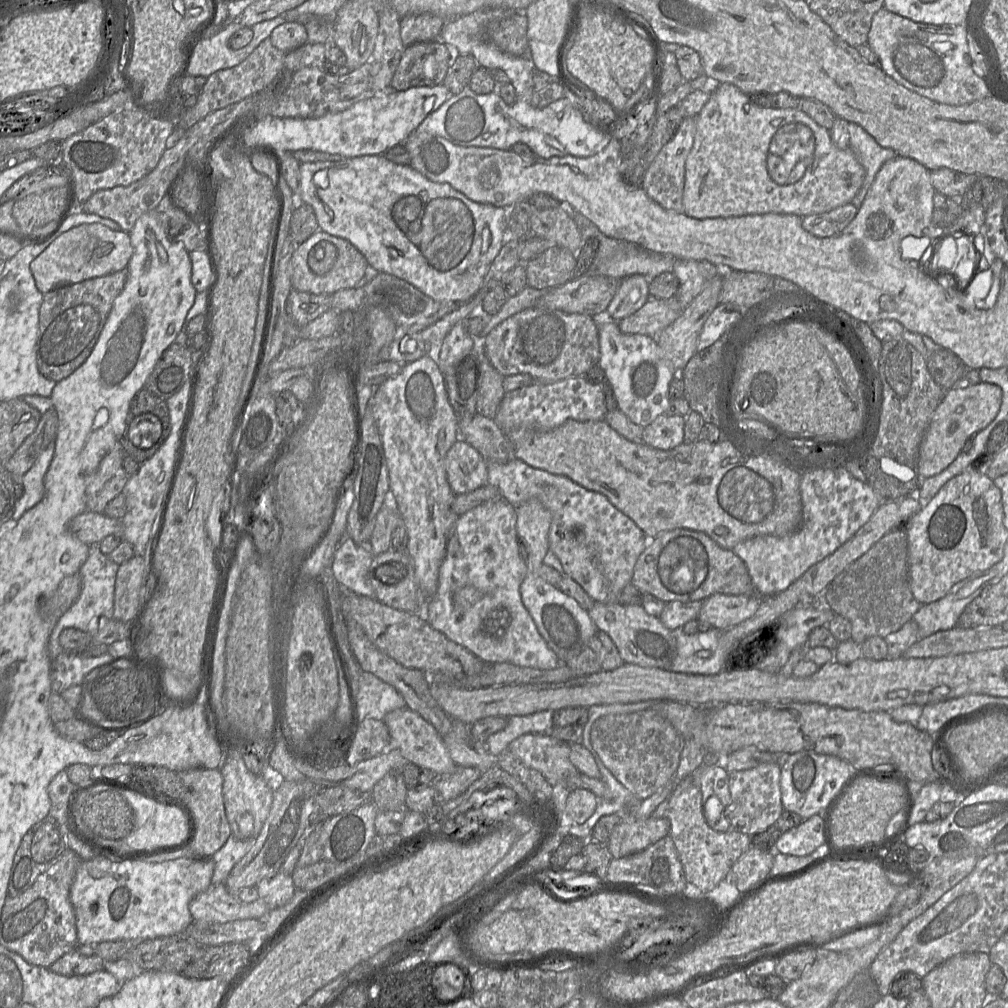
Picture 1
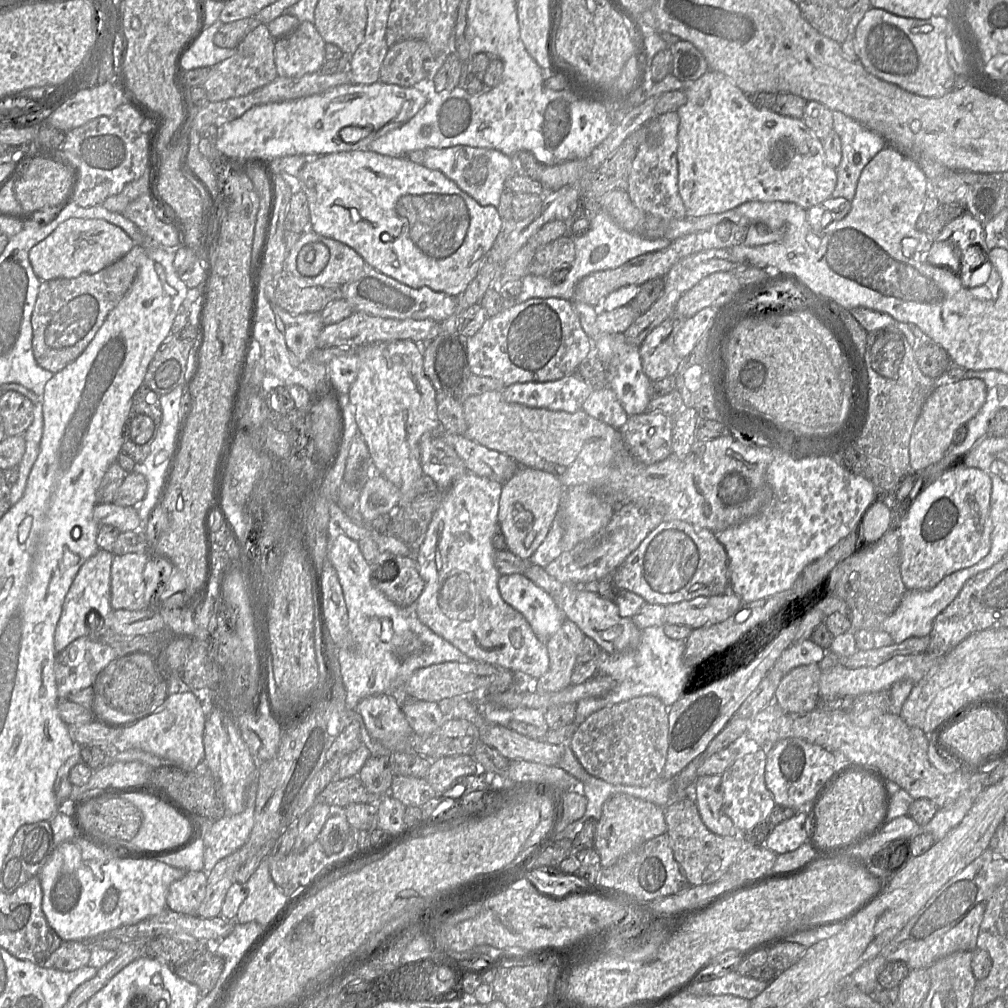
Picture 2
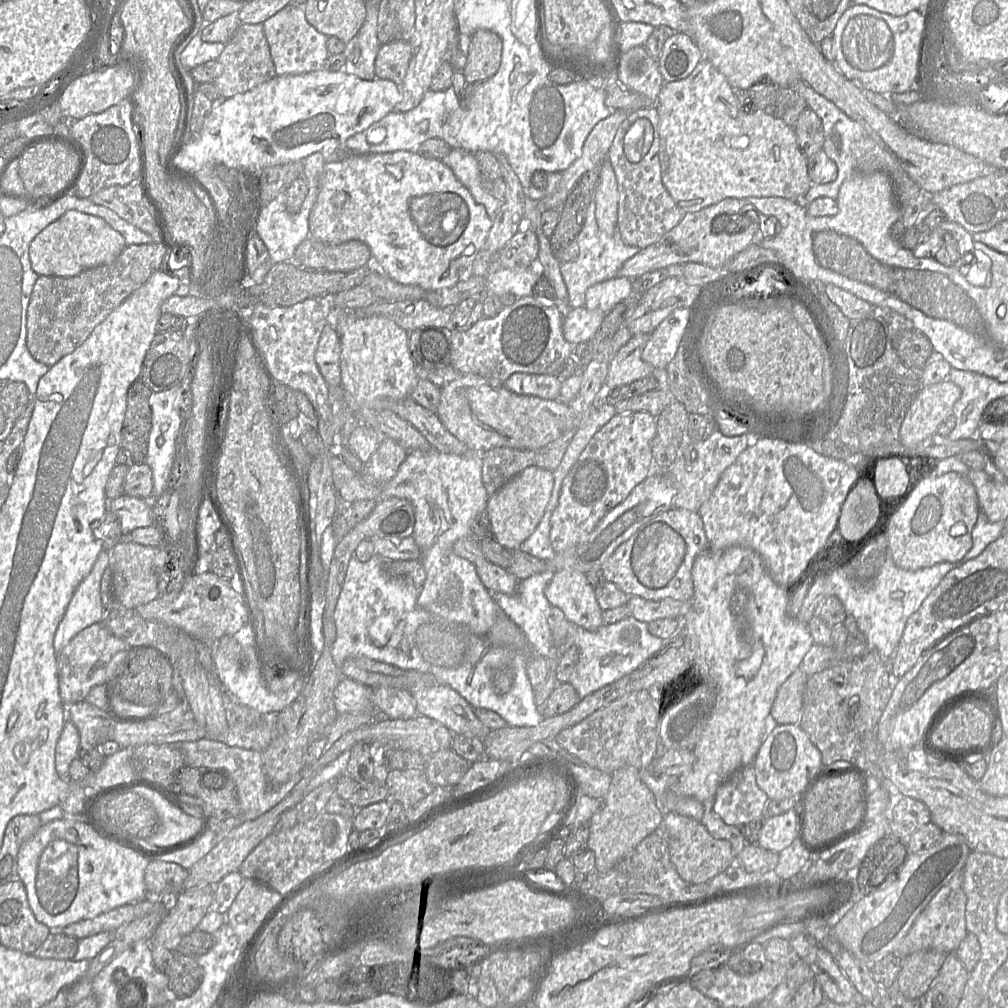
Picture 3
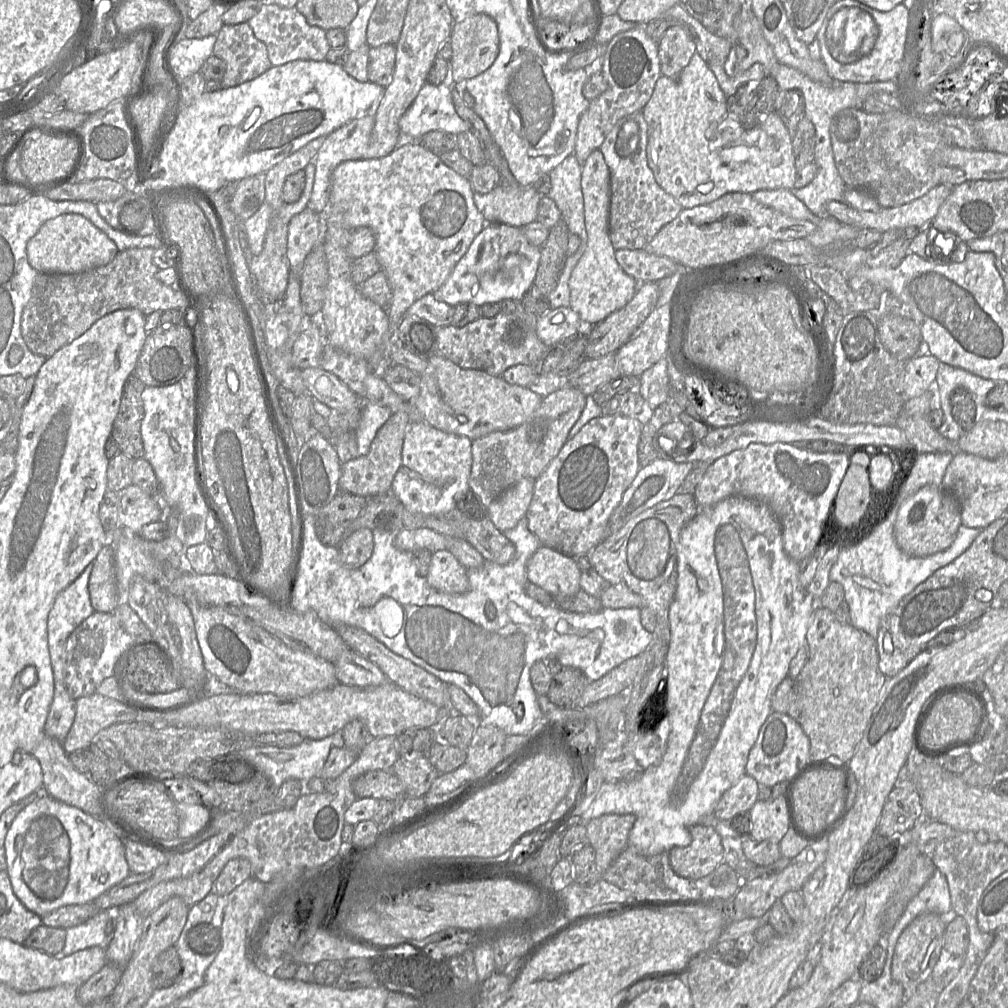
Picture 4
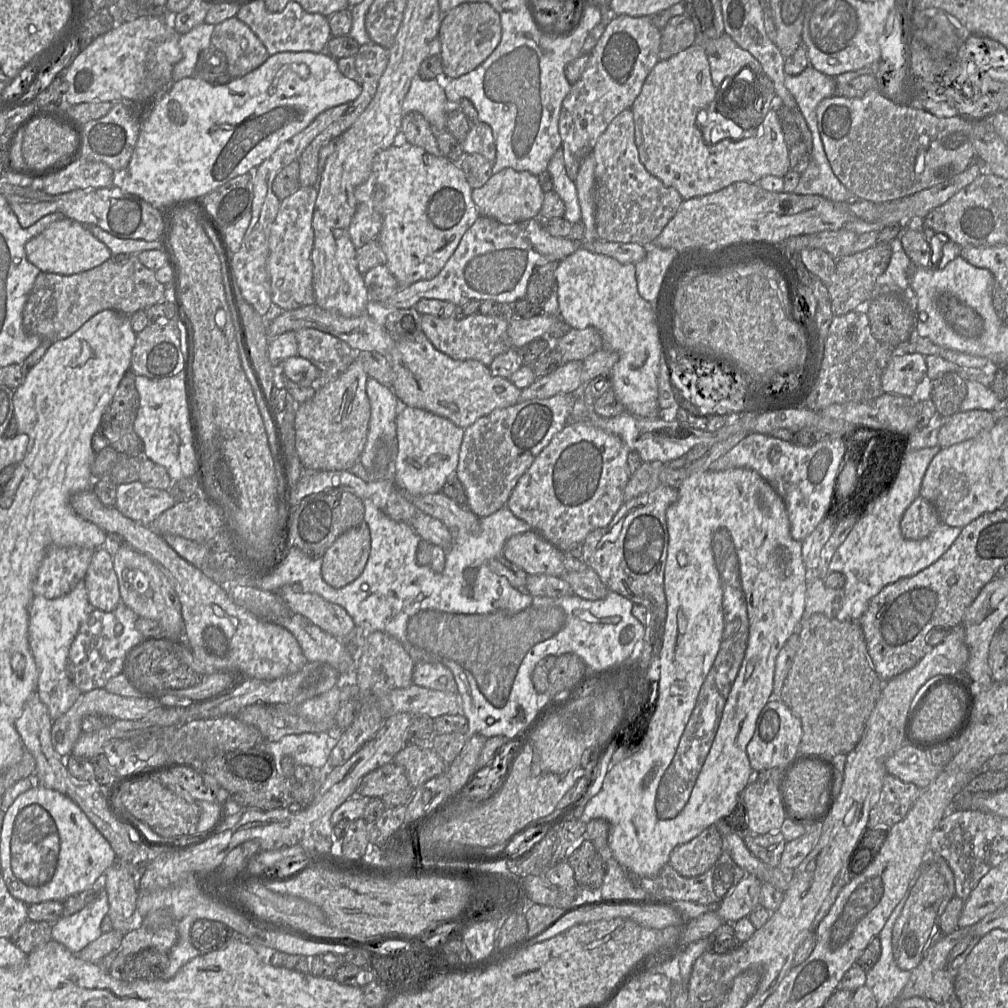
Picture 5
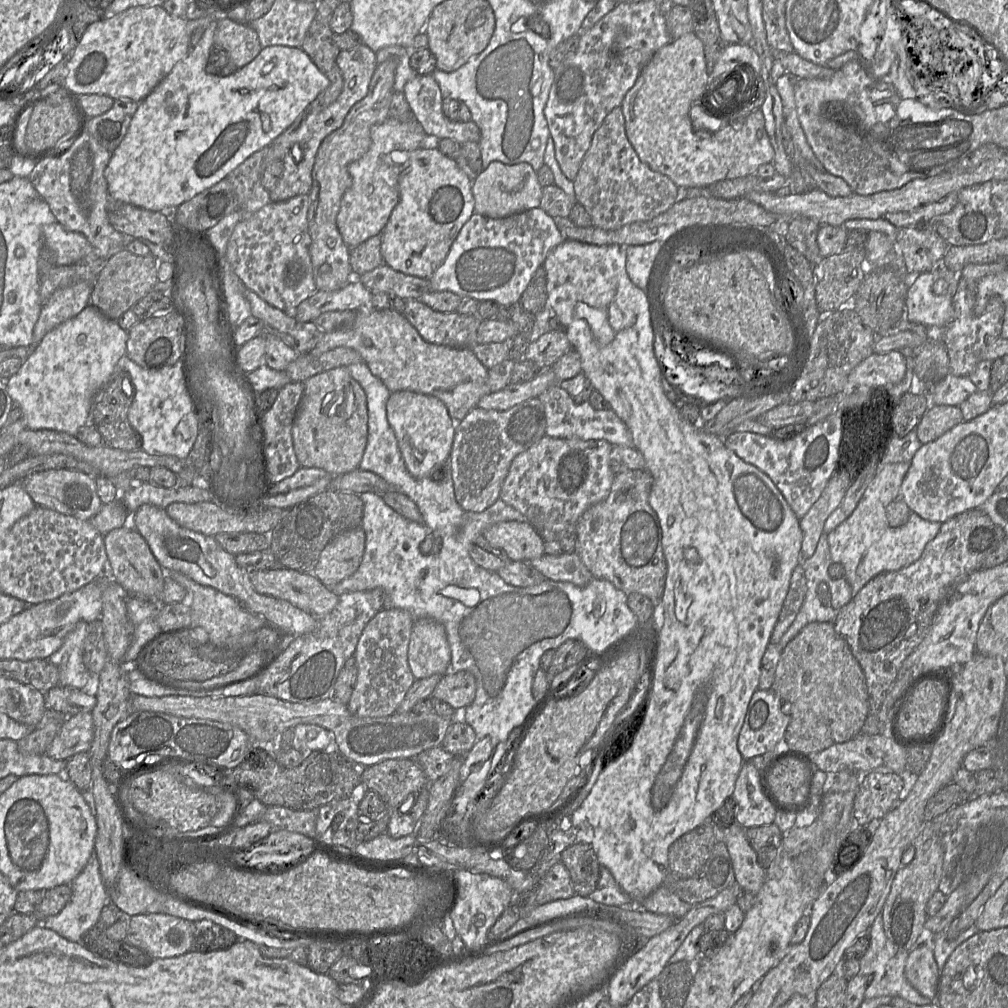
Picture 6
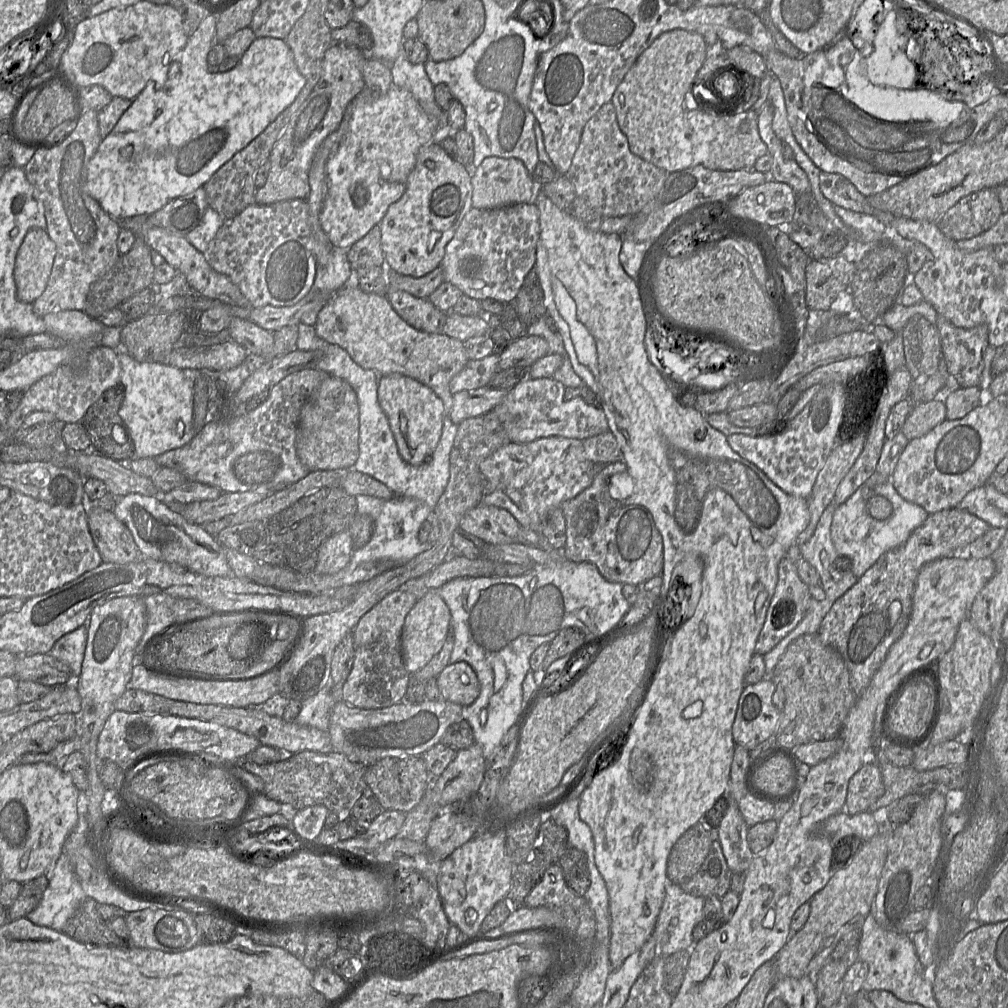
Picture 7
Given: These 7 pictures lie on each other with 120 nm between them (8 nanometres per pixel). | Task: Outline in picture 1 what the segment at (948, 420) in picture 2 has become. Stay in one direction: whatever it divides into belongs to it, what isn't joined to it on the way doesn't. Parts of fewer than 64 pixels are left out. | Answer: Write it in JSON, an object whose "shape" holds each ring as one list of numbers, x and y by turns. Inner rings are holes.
{"shape":[[986,382,957,385,946,390,936,408,920,445,918,471,925,478,946,469,961,452,973,434,986,428,997,416,1002,402,1002,389]]}

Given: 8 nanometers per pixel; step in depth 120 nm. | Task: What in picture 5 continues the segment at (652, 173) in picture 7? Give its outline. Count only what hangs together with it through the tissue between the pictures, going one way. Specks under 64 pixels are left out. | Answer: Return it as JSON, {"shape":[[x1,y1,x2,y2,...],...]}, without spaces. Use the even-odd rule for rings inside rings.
{"shape":[[626,109,622,111,614,120,609,124,604,133,599,137,594,149,592,150,592,155,595,159,595,222,596,231,598,238,611,241,611,242,621,242,621,243,638,243,643,246,654,245,654,240,662,232,664,227,668,222,674,217,678,211,683,199,676,189,664,185,658,178,650,174,644,165,641,163,639,158,639,152,635,144,635,123,634,117,631,109]]}

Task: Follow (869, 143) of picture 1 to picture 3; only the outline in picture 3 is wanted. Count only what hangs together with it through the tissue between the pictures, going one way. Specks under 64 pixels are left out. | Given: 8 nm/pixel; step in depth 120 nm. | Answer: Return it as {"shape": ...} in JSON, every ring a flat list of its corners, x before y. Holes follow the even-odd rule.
{"shape":[[803,80,792,83,790,88,799,92,799,94,806,101,806,107,812,109,822,120,824,131,824,143,822,150,831,160,836,163,837,166,837,175,832,181,826,183,814,183,808,192,801,198,801,200,796,201,802,202,807,207,809,203,819,197,830,197,833,199,837,198,841,185,845,179,855,170,855,160,852,152,852,144,867,135,867,129,862,123,850,118,831,100,817,93]]}

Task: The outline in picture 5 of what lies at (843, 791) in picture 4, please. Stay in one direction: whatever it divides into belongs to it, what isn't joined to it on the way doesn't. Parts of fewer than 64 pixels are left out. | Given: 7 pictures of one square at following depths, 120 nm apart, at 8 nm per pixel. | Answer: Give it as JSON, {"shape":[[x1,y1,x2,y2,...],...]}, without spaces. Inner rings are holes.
{"shape":[[819,762,799,763,787,776,785,797,792,812,800,819,813,821,830,807,834,792,832,770]]}

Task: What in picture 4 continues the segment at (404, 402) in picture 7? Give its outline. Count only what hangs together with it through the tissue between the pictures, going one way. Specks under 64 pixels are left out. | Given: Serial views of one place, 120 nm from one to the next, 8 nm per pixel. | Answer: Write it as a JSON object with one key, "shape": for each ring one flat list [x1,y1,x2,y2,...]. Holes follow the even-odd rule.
{"shape":[[409,422,402,449,402,462,390,492,411,513,442,517,457,508,458,498,469,488,472,440,441,431,426,422]]}

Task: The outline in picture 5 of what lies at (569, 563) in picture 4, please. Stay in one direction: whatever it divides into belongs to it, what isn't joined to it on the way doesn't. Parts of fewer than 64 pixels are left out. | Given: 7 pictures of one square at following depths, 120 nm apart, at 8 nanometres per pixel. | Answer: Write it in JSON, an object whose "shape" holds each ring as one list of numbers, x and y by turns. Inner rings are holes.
{"shape":[[532,529,511,536,504,544,503,554,528,575,545,574,561,578,566,572,562,551]]}

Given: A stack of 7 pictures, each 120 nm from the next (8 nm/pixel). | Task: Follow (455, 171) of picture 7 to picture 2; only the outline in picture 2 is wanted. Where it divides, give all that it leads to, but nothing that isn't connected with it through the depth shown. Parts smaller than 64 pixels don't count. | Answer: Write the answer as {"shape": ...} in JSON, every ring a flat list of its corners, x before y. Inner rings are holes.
{"shape":[[367,150,337,152,321,155,316,159,307,159,296,177,296,188,301,190,307,198,310,214,309,229,321,236,337,240,349,246,362,257,369,266,368,268,373,268,402,284,411,288,429,287,436,292,446,293,455,297,459,297,477,276,503,227,503,219,497,208,480,206,442,172,428,169,422,164,414,163,405,158,382,155]]}

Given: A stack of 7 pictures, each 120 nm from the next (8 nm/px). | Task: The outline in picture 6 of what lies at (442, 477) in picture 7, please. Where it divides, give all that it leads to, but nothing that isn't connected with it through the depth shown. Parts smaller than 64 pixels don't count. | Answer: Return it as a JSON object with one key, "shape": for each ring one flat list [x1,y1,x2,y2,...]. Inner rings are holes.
{"shape":[[365,362,351,364,347,368,351,376,363,388,367,399,367,444,359,463,359,469,379,475,389,484,396,487,398,491,414,501,423,516,424,525,429,531,439,534,441,548,441,543,443,543,443,545,446,544,446,529,450,530,449,511,456,509,456,504,458,504,455,498,451,474,451,455,444,463,446,472,442,480,436,481,432,478,432,475,427,478,414,477,405,466,396,436,387,420,386,405,391,392,385,384,370,371]]}

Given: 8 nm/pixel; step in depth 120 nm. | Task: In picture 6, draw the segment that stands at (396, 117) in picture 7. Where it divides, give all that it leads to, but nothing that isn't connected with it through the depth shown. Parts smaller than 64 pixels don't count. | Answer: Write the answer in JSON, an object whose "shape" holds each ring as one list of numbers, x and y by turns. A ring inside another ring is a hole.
{"shape":[[389,117,374,125,370,130,371,143,368,151,348,166,352,179,351,186,344,193,336,217,337,228,344,243,351,249,369,238,381,234,390,214,399,201,399,175,403,163,392,152,407,151,430,146,430,137,415,119,400,121]]}

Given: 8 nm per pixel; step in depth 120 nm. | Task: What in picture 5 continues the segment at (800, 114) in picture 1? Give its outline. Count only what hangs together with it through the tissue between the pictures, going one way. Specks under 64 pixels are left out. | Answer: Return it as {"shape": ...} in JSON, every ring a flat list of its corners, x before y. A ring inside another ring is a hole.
{"shape":[[697,44,667,60,660,60,646,78,631,107,635,123,635,144,641,163,664,185,677,190,683,200,719,191,736,182,758,183,767,175,783,178,790,170,789,146,776,108,771,108,762,124,746,133,728,118,728,97,720,95,711,77,705,50]]}

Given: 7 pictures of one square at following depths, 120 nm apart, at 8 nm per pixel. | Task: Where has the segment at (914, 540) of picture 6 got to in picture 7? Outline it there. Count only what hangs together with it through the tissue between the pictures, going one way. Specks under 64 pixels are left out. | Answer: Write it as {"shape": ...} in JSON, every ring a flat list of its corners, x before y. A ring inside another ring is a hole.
{"shape":[[874,472,853,495,835,509,830,528,831,539,838,555,850,558,851,571,860,578,881,555,904,544,912,532,925,522,928,515,924,508,905,500,895,490,891,477],[874,495,882,496,891,503,893,511,889,518,876,520,869,515,866,504]]}

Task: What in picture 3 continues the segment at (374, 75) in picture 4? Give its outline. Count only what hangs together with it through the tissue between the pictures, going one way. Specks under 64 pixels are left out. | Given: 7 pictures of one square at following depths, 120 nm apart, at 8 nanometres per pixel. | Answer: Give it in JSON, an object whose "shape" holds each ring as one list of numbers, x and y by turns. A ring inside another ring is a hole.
{"shape":[[394,41,381,45,375,59,375,78,389,80,401,86,411,56,409,42]]}

